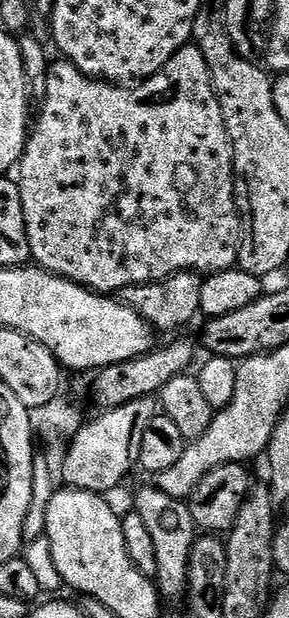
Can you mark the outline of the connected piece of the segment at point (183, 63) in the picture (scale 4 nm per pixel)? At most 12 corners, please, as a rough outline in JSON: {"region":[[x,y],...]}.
{"region":[[188,43],[51,64],[16,166],[33,264],[117,294],[238,263]]}

